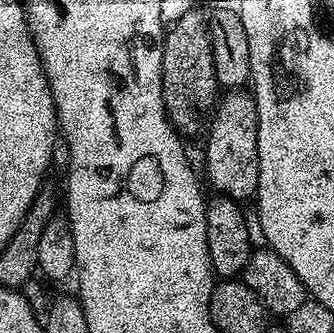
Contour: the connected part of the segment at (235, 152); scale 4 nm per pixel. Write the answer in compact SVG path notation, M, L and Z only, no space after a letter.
M246 89L224 93L214 107L214 114L215 116L211 120L211 131L207 134L207 178L211 181L212 188L215 189L214 193L234 200L244 200L243 198L254 199L255 192L259 188L259 153L257 152L257 124L259 121L257 120L257 104L255 103L254 93L248 92Z

